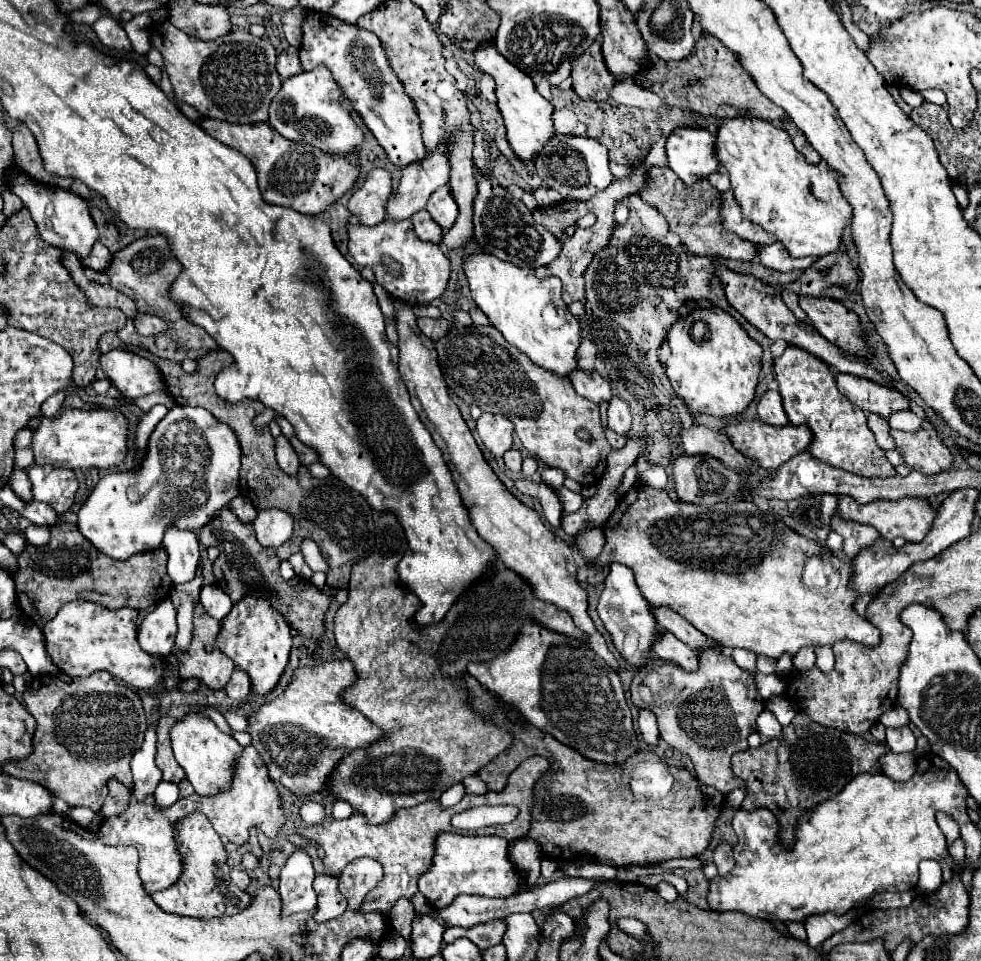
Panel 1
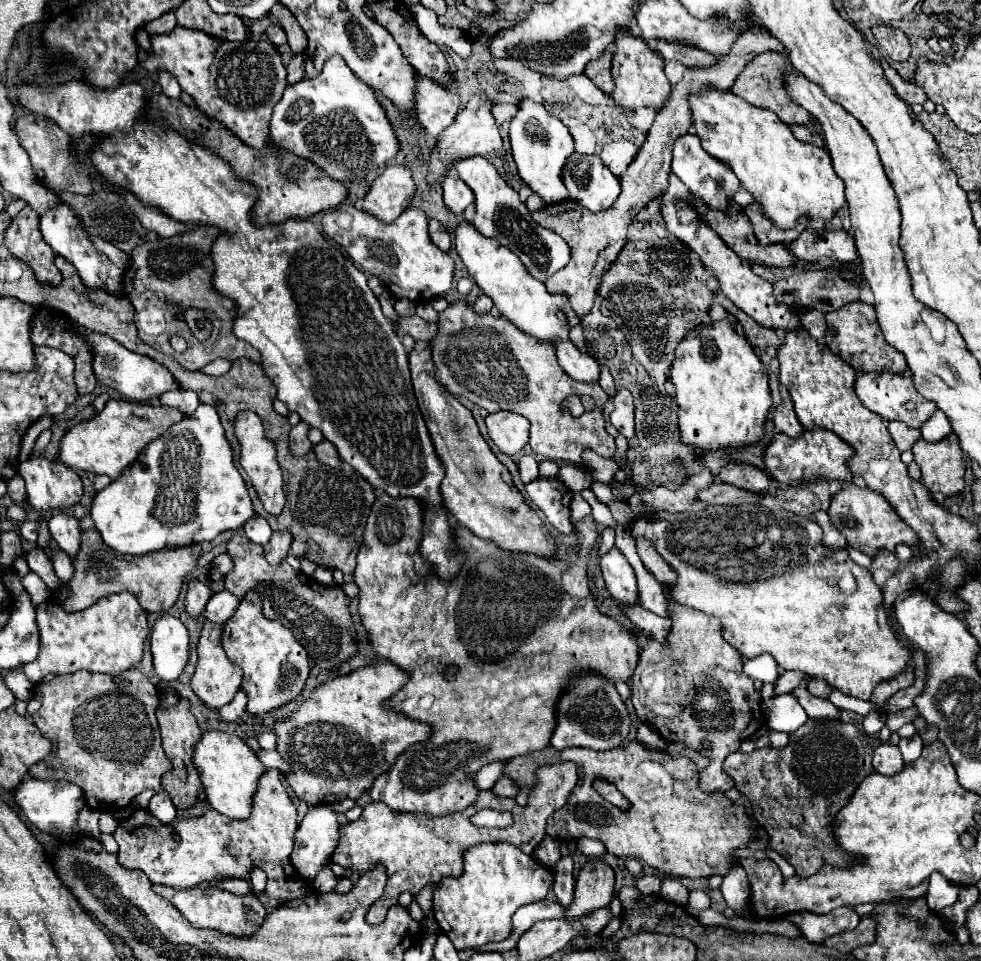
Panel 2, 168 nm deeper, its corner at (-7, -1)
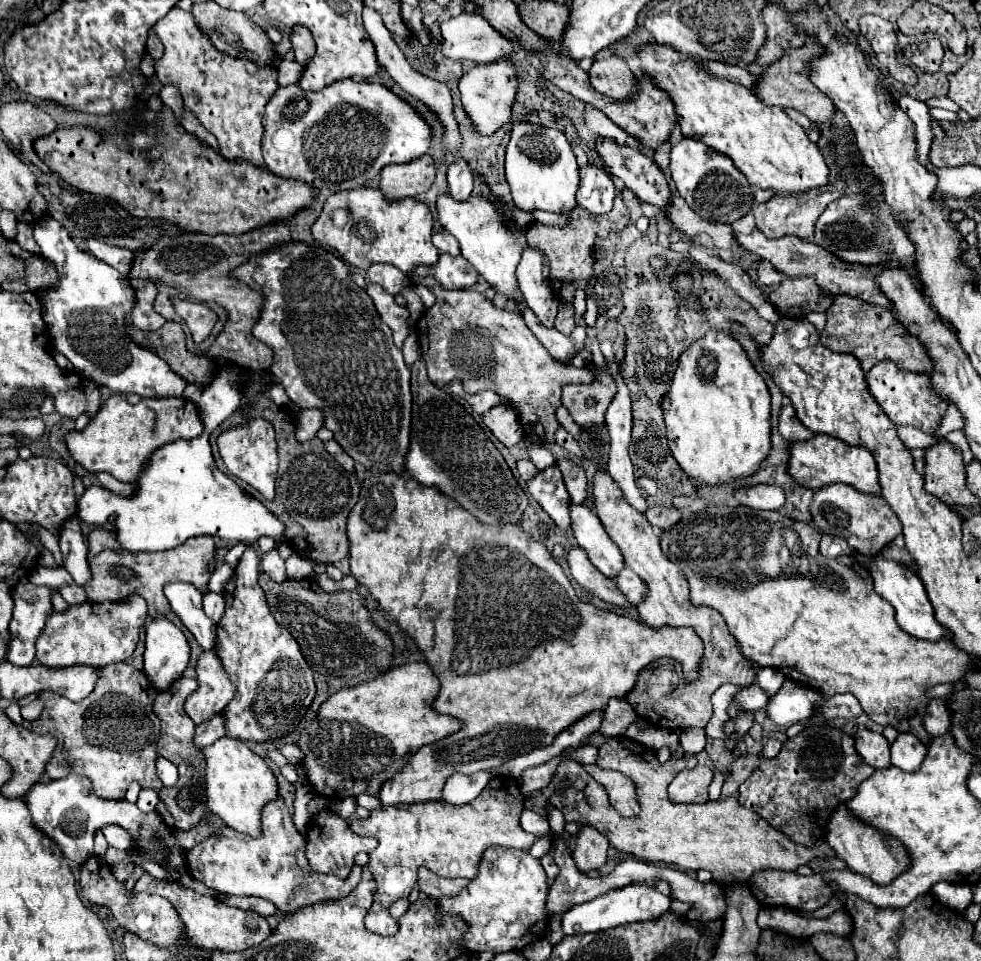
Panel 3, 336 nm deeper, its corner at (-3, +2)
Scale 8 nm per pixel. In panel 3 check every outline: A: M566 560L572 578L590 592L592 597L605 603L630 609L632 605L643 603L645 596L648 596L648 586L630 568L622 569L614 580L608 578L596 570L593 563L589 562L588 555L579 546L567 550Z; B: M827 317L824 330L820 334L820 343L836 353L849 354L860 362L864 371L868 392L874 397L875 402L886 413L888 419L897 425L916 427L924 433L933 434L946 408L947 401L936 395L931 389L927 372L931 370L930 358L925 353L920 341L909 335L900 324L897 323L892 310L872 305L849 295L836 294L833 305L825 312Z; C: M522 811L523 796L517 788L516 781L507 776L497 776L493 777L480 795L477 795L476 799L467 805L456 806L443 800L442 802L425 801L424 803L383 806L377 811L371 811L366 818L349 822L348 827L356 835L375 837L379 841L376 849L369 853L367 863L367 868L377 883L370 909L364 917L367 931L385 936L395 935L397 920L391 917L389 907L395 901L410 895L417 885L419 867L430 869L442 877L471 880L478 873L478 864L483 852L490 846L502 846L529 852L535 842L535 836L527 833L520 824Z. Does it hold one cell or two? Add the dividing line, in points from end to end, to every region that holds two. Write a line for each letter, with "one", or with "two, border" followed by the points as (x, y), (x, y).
A: two, border (613, 580), (615, 586), (631, 605)
B: two, border (864, 373), (880, 360), (891, 360), (904, 370), (926, 374)
C: one

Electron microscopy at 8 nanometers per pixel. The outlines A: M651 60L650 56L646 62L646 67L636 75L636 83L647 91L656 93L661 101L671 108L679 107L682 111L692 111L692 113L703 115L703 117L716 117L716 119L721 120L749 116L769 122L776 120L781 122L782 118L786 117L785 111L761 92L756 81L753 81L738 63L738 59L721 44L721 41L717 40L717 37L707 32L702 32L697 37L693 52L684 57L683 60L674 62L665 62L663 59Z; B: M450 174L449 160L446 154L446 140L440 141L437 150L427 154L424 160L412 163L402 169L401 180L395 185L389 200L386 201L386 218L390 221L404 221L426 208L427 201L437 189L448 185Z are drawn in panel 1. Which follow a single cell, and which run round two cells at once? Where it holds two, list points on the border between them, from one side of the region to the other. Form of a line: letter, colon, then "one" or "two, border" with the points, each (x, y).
A: one
B: one

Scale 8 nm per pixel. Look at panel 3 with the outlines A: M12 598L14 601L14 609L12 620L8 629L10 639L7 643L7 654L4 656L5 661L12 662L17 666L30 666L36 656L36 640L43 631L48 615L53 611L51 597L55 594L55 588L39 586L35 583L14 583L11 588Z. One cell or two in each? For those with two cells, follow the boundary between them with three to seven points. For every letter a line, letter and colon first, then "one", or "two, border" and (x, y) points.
A: one

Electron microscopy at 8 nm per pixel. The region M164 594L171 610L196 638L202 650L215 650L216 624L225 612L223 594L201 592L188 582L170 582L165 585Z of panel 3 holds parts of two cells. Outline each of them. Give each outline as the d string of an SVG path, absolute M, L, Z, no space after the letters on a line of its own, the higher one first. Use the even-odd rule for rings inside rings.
M170 582L164 594L171 610L178 615L184 627L196 638L203 651L215 650L216 624L203 610L203 595L196 586L188 582Z
M205 591L203 595L203 610L215 624L218 624L225 612L223 594Z

